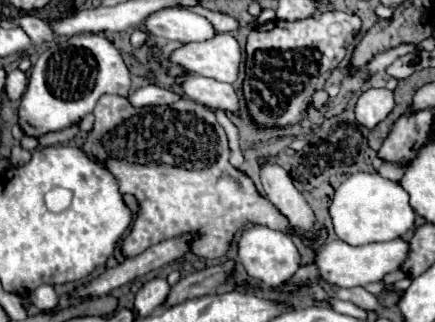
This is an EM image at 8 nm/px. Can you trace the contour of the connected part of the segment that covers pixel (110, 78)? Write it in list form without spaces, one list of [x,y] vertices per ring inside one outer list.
[[[76,34],[70,38],[60,36],[38,56],[36,64],[32,66],[28,88],[20,102],[20,128],[34,138],[48,132],[58,132],[78,124],[86,114],[90,114],[100,96],[104,94],[128,96],[128,92],[130,92],[130,72],[122,62],[120,52],[112,46],[108,38],[104,38],[102,34]]]

